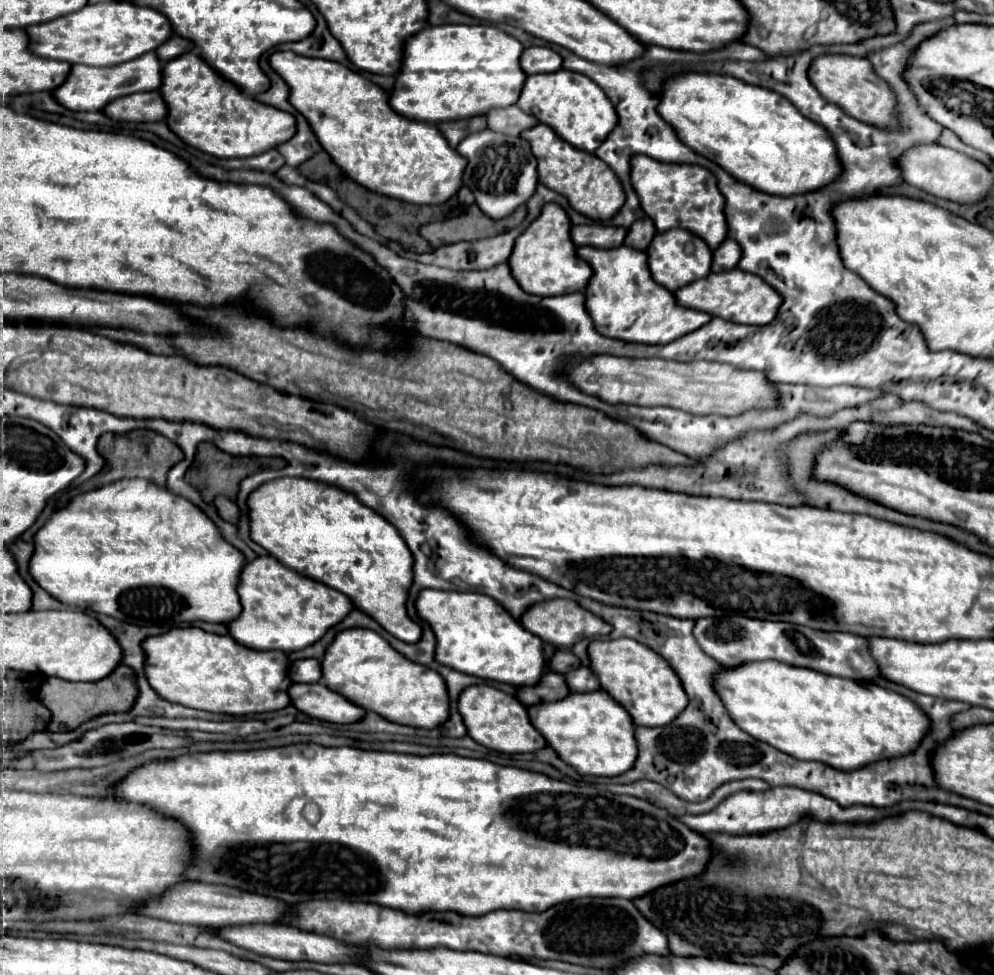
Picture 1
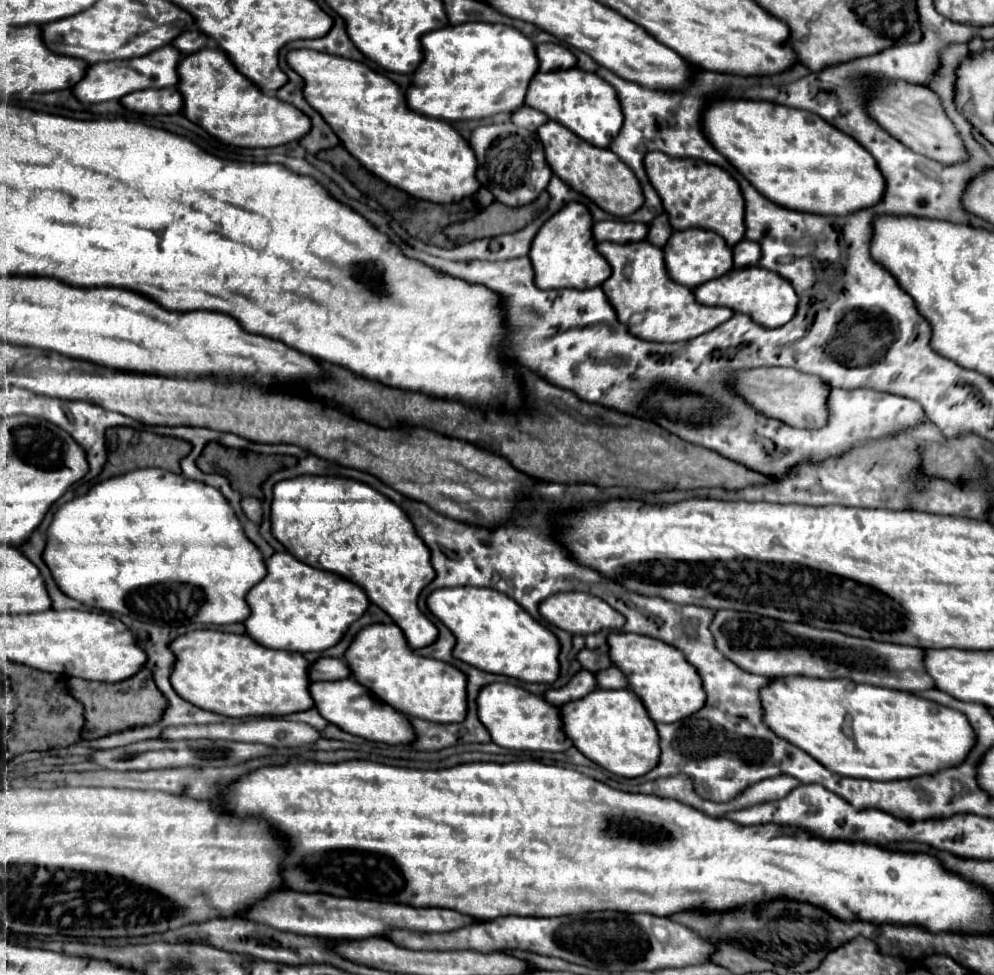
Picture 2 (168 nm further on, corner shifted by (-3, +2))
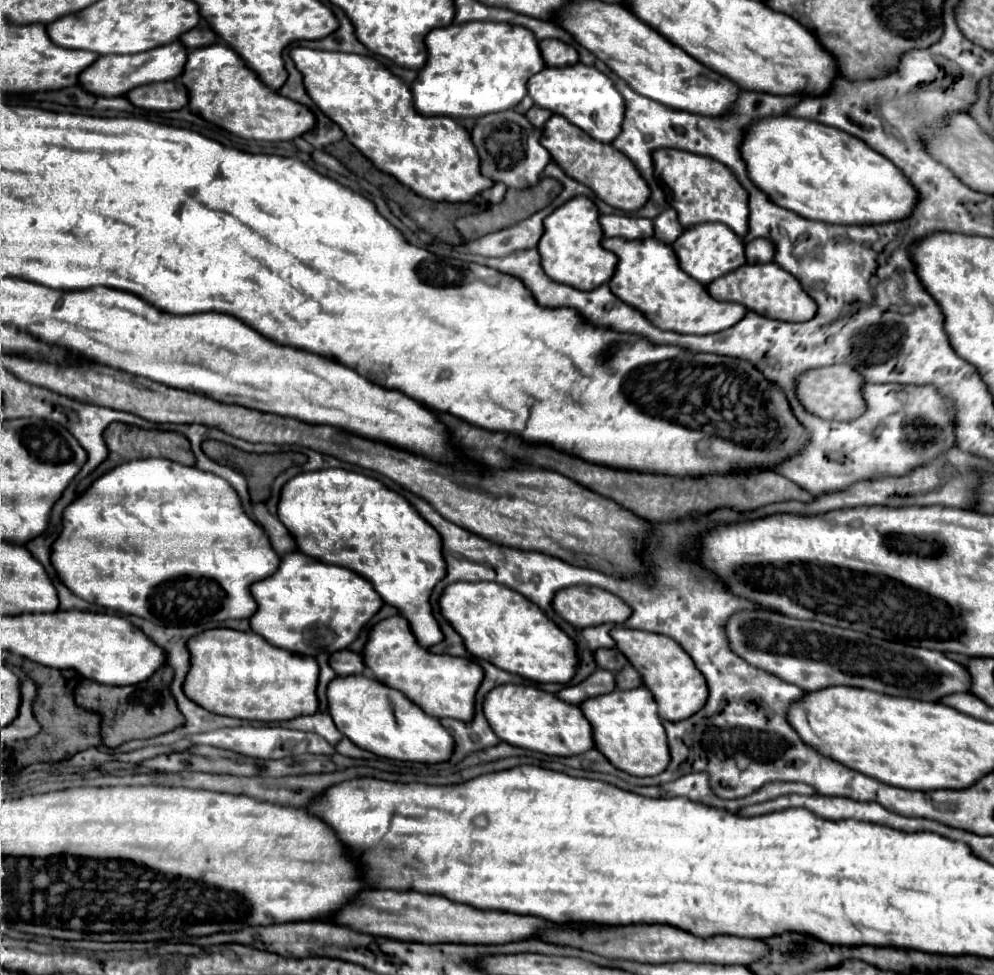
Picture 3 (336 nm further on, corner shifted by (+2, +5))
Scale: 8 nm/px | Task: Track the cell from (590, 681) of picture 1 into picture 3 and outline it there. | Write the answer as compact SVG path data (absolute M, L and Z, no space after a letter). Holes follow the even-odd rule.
M625 664L619 672L617 672L617 680L615 680L619 690L633 690L637 686L641 686L641 676L633 670L631 664Z

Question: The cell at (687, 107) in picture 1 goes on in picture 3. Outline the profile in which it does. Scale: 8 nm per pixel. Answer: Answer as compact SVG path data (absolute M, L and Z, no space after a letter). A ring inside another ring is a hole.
M769 116L755 120L751 126L745 128L745 138L741 142L741 158L747 166L751 182L761 192L765 192L769 200L809 220L859 226L881 224L907 218L917 202L915 188L885 156L869 148L863 140L813 120L795 116Z

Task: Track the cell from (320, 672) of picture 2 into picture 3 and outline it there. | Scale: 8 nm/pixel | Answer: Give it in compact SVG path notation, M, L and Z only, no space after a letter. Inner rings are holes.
M339 650L329 656L329 666L335 670L337 676L349 676L349 674L361 674L365 670L361 654Z

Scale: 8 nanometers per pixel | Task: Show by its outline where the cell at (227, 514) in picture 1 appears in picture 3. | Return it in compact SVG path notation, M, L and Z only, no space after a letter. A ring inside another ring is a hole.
M253 504L253 516L255 520L265 528L269 540L271 540L271 546L277 554L285 554L285 552L293 552L297 550L295 548L295 542L293 542L293 536L289 534L289 530L285 530L285 526L279 522L279 518L275 514L271 514L265 504Z

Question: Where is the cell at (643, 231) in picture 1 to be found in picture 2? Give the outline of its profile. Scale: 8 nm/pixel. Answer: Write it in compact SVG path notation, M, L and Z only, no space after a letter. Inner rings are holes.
M660 215L652 225L650 225L650 233L648 233L648 241L654 243L656 247L664 247L666 241L672 235L672 225L668 215Z

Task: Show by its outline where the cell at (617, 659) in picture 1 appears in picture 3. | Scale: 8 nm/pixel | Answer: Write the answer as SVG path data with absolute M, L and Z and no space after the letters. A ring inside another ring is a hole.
M615 626L609 634L615 640L617 650L623 652L629 664L641 674L643 686L649 688L655 702L659 704L659 716L663 720L679 722L683 718L693 716L705 706L709 694L707 682L703 674L695 668L687 652L679 644L675 644L675 640L661 634L651 634L651 632L641 632L641 630L621 628L621 626Z

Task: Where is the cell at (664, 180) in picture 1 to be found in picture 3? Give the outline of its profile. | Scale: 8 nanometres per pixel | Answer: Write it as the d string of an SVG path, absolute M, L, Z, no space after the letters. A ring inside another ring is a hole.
M663 148L653 152L653 166L655 176L665 188L667 202L677 210L683 228L701 222L721 222L727 228L731 228L737 236L745 236L749 220L747 192L741 188L741 184L725 164L705 156L679 152L675 148Z

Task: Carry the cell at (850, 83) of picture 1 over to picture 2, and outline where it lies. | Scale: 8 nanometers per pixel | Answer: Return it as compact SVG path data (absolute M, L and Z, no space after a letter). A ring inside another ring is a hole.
M896 81L896 83L882 85L880 91L874 91L874 93L876 95L872 95L872 99L870 99L870 115L882 127L886 127L886 131L890 135L894 135L898 141L902 141L908 149L912 149L914 153L920 153L932 161L938 161L942 165L964 163L970 159L958 129L946 115L940 97L932 89Z

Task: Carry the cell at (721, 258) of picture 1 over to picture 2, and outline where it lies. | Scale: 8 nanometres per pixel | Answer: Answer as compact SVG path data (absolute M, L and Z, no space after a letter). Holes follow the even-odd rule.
M742 239L736 247L734 247L734 267L752 267L758 265L760 261L760 247L750 241L750 239Z

